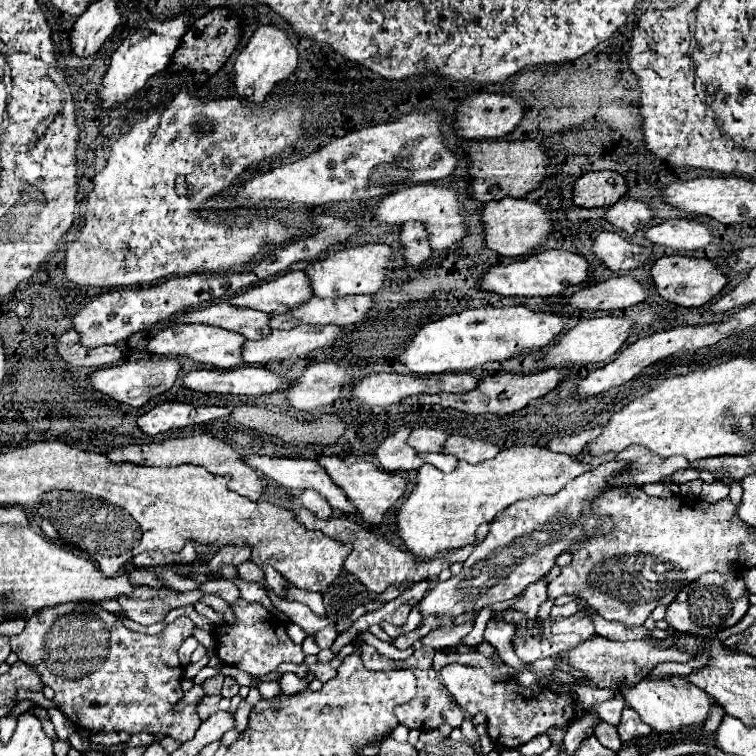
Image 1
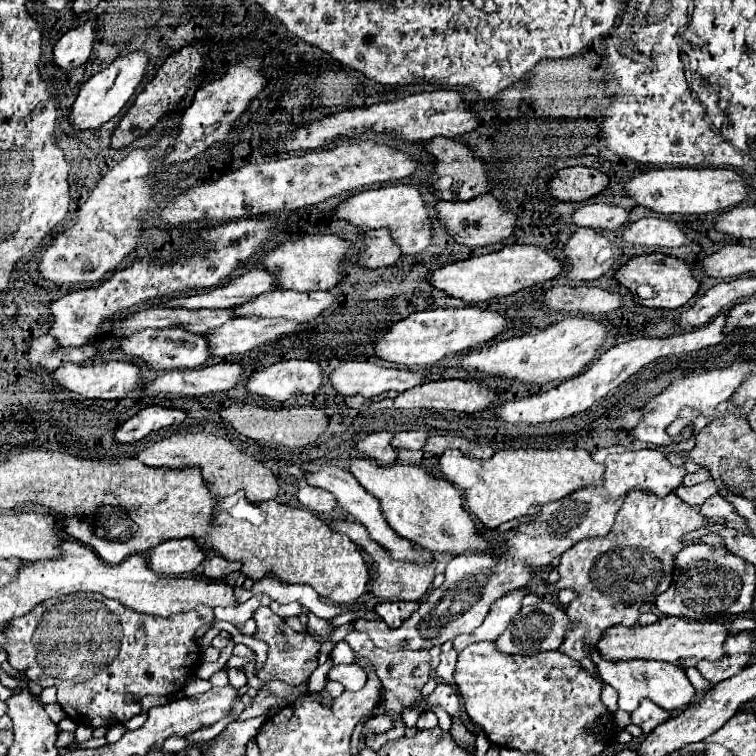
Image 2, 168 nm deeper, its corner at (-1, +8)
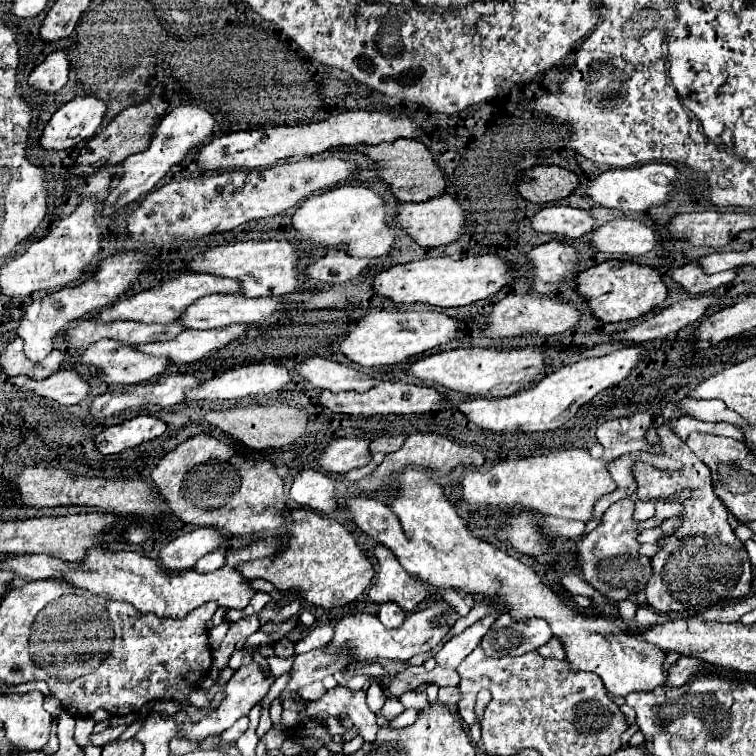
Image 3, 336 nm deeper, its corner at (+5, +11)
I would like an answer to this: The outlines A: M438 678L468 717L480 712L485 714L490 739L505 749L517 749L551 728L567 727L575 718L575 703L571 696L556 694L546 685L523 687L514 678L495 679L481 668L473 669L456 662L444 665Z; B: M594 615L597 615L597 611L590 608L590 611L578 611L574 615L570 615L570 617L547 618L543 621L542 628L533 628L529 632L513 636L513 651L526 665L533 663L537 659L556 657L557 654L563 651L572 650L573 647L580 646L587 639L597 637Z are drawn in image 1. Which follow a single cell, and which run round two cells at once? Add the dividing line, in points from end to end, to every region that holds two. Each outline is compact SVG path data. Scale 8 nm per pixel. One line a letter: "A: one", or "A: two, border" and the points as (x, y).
A: one
B: one

